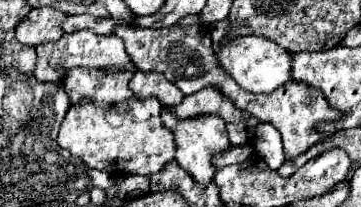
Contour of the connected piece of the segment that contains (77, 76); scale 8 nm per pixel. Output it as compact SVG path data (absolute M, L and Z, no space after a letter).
M77 67L65 77L65 91L71 97L71 103L79 103L87 97L97 105L115 105L133 97L127 87L131 77L133 71L89 71Z

